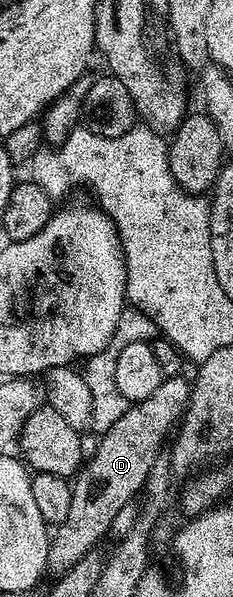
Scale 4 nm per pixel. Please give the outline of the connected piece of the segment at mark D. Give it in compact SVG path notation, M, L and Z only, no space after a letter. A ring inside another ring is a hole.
M182 376L161 379L153 395L129 405L112 427L99 435L100 443L96 451L93 454L91 451L71 483L64 519L55 527L48 544L48 570L54 572L53 575L64 574L74 568L82 556L97 549L101 545L99 542L107 536L108 529L115 527L118 512L122 512L122 508L126 508L126 504L141 493L151 466L156 458L161 457L160 445L164 437L166 442L170 431L175 429L184 415L190 387L189 381Z

